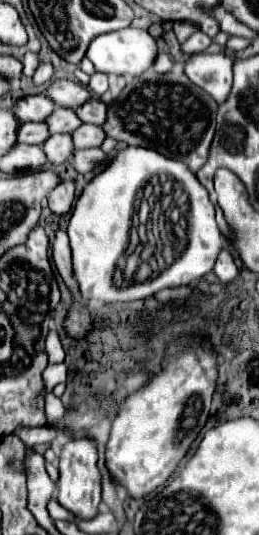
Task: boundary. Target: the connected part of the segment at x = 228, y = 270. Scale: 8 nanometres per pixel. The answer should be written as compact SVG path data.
M226 249L220 251L220 255L216 259L216 265L214 265L214 273L218 275L218 279L222 283L228 283L228 281L232 281L232 279L238 277L238 269L234 265L234 259L232 259L230 251L226 251Z

